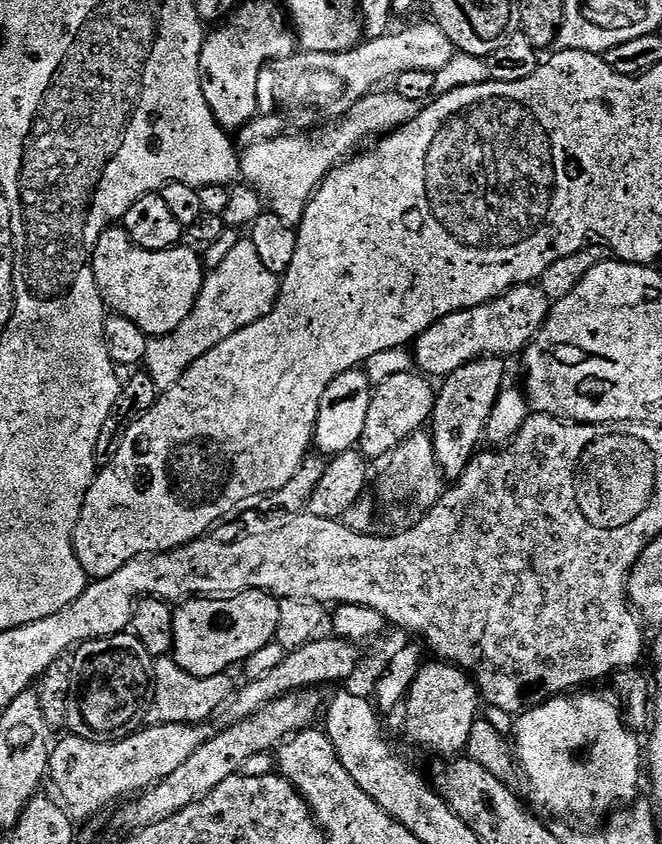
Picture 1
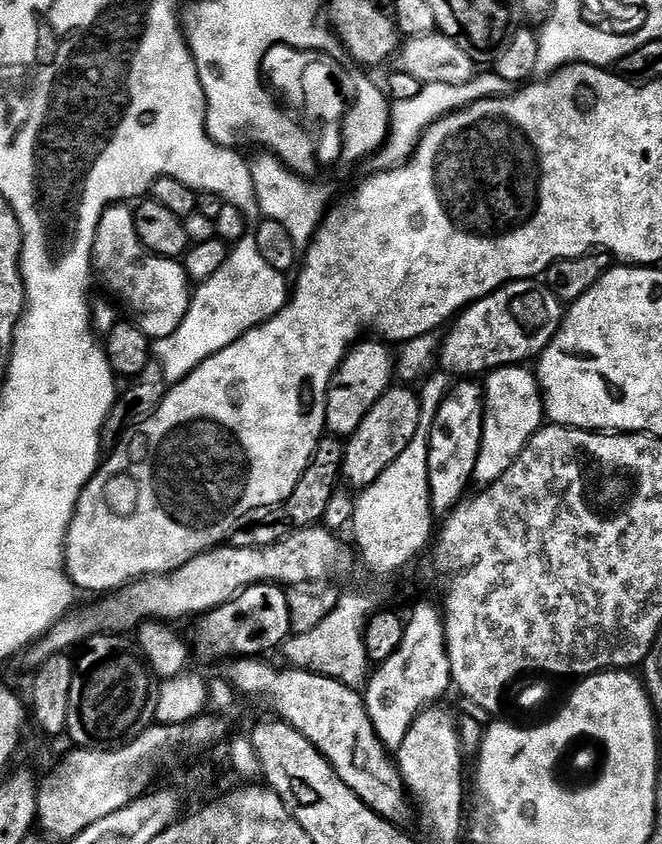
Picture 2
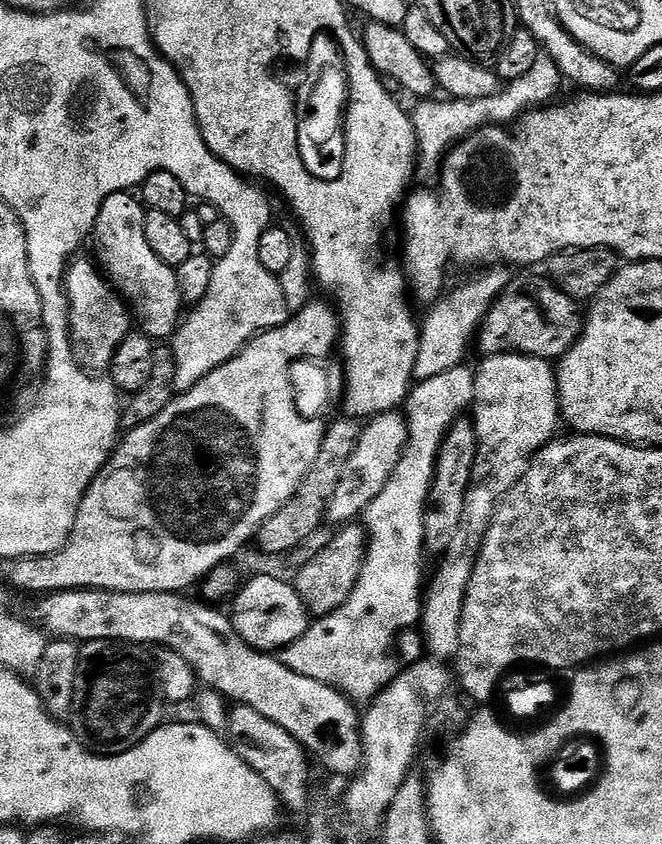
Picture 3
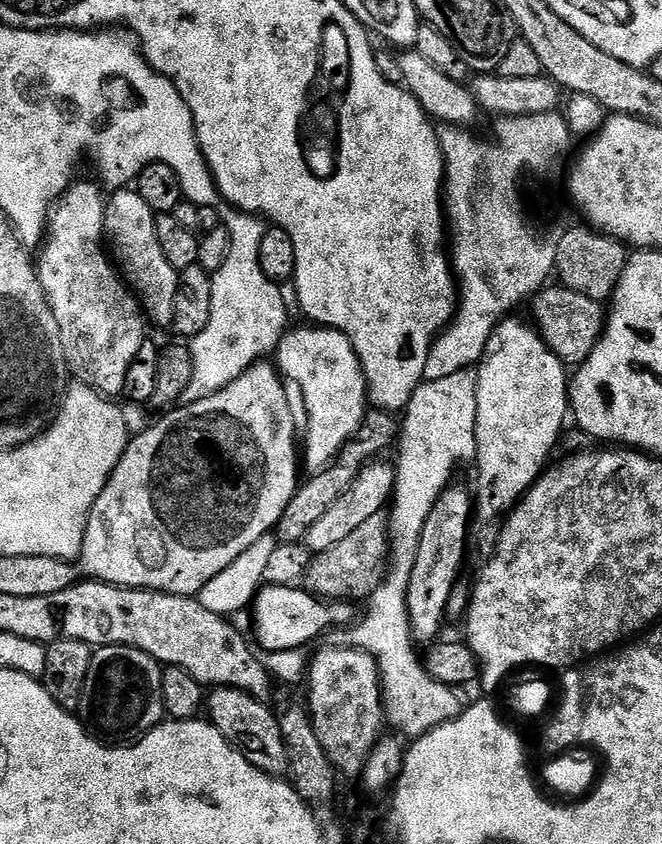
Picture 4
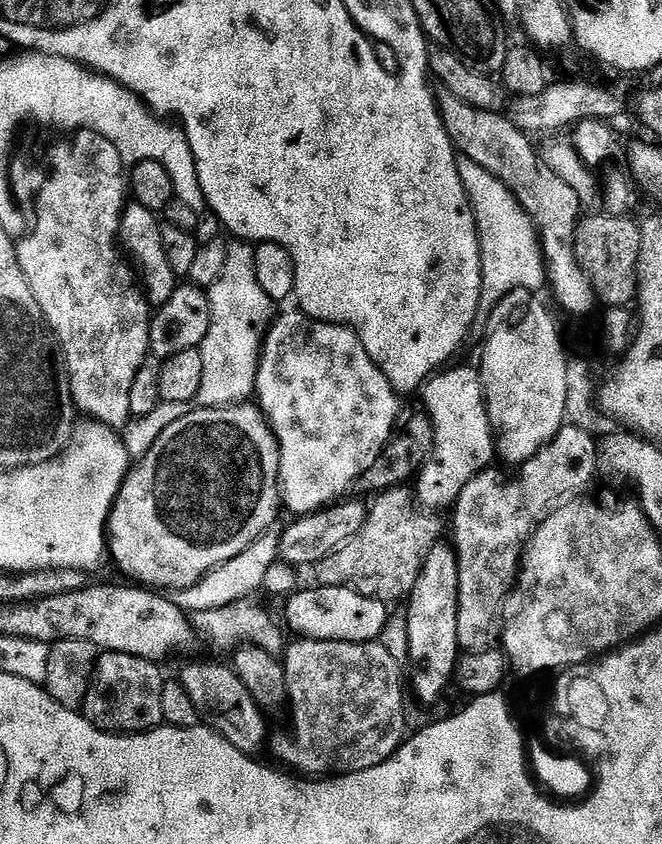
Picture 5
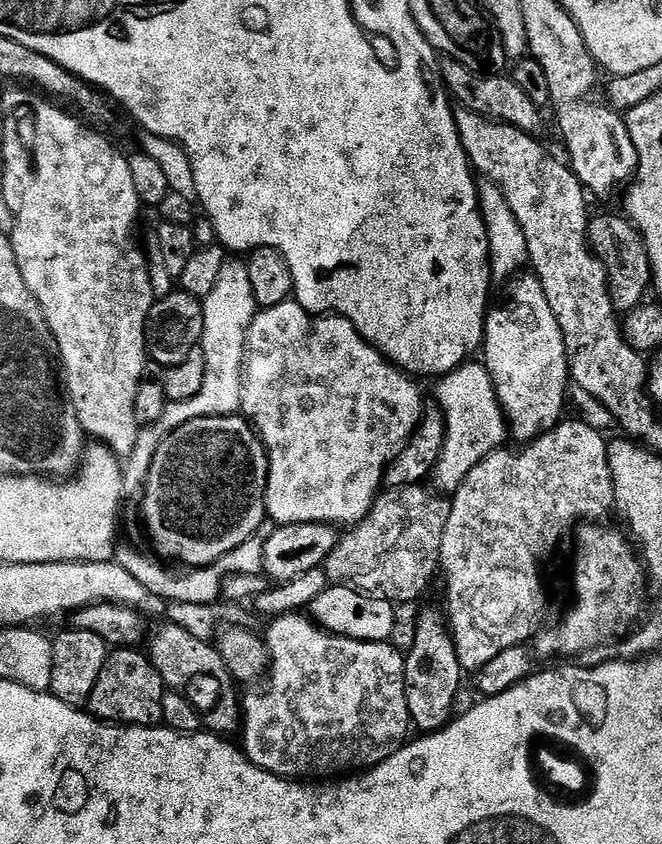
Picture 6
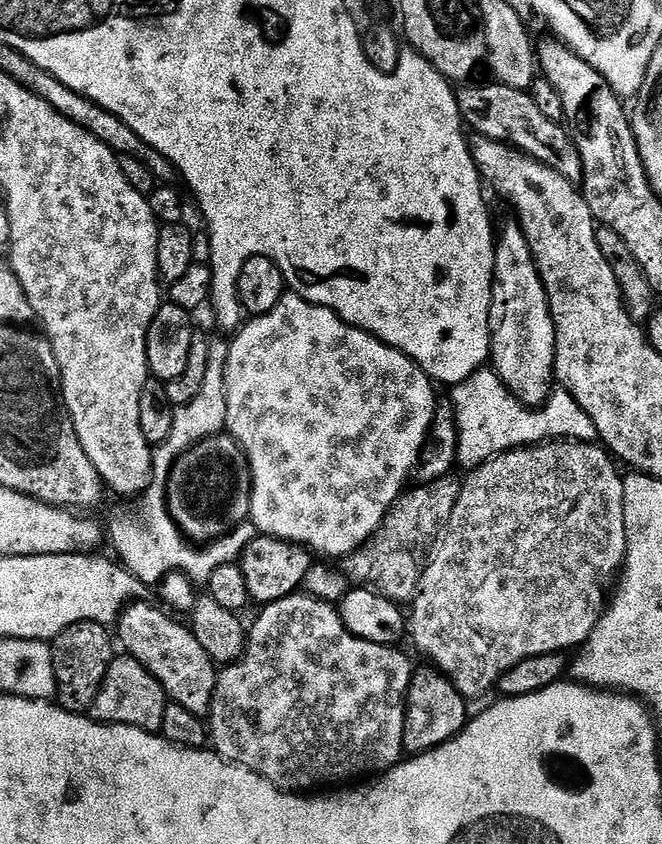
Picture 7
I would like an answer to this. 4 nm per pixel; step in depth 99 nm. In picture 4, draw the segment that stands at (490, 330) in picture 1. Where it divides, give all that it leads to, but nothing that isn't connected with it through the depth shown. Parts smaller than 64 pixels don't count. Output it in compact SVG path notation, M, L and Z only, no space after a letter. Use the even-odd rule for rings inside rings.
M545 286L532 297L531 323L546 346L554 353L565 366L579 366L590 358L600 335L604 332L606 323L606 308L601 301L586 298L586 294L578 294L574 290L563 286Z

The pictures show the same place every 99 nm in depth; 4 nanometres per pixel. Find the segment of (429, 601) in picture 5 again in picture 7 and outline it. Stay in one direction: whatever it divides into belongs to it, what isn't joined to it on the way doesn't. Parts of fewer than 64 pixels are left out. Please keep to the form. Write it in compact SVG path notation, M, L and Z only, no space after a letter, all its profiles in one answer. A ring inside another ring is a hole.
M431 666L417 667L412 674L412 681L408 687L408 699L404 705L404 751L408 754L429 752L454 738L468 723L468 700L455 688L448 677L442 672L437 672Z

